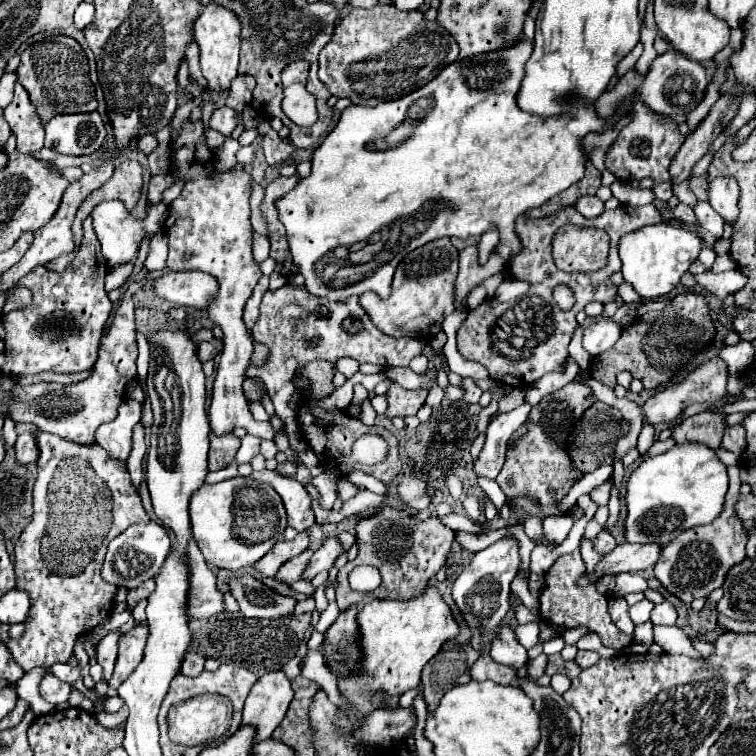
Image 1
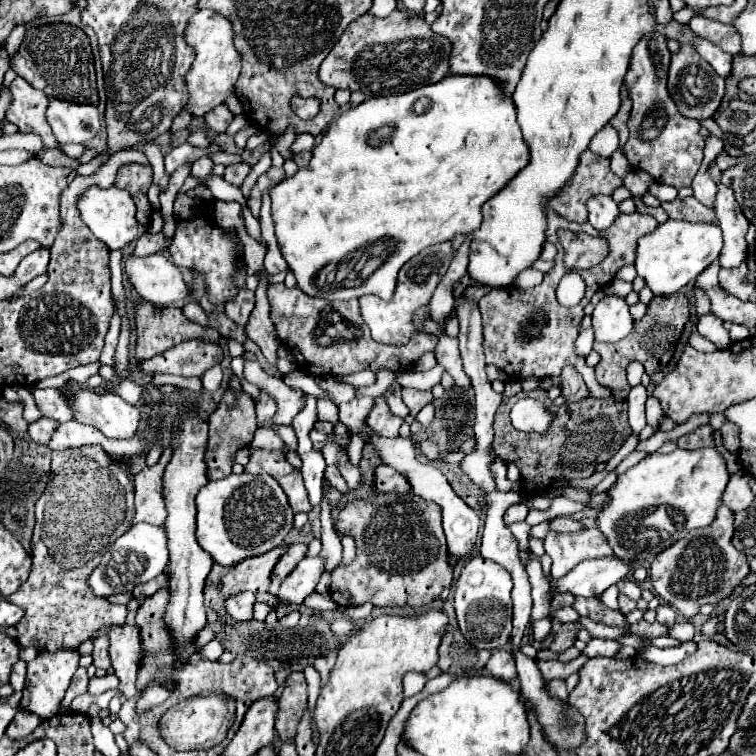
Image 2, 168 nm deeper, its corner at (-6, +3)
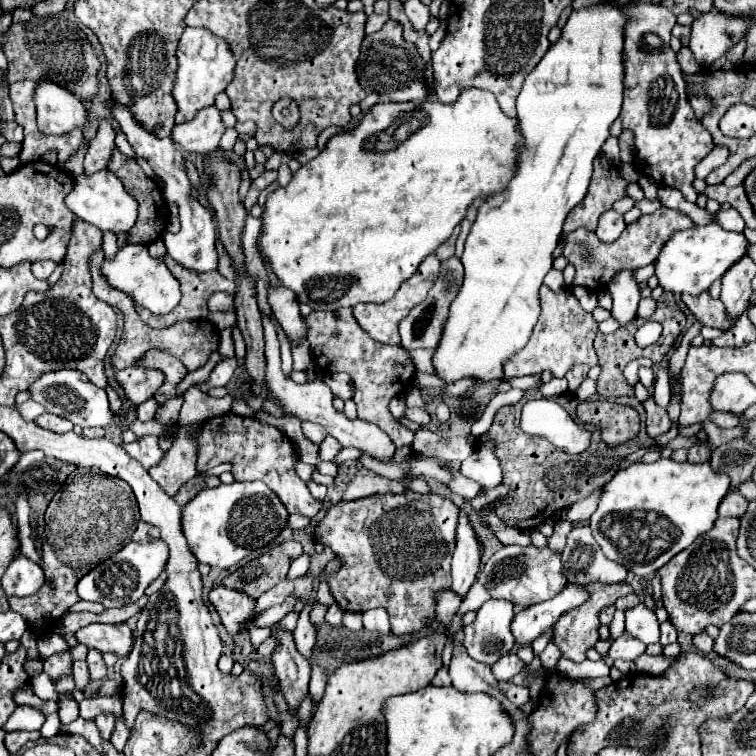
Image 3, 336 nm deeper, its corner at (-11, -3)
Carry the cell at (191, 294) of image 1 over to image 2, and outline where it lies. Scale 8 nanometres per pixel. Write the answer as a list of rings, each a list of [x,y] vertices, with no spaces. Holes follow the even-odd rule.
[[[155,253],[143,259],[129,257],[125,261],[125,271],[135,291],[159,307],[185,301],[189,295],[179,269],[163,253]]]

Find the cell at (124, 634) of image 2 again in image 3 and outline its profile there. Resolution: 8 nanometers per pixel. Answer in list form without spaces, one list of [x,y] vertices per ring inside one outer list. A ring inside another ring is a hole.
[[[92,623],[78,629],[74,637],[78,639],[78,643],[84,643],[86,647],[94,647],[100,653],[116,653],[118,657],[126,657],[132,649],[132,631],[126,623]]]

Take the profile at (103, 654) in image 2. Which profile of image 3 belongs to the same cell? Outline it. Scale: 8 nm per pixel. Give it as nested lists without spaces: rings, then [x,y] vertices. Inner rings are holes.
[[[88,649],[86,663],[88,663],[88,671],[90,671],[90,681],[100,681],[106,677],[106,663],[98,649]]]

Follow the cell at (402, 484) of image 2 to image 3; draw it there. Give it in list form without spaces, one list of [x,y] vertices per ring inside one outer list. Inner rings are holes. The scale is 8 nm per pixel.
[[[360,469],[348,483],[348,487],[342,495],[342,501],[356,501],[356,499],[370,497],[376,493],[402,493],[402,491],[404,491],[404,487],[400,481],[390,481],[368,469]]]

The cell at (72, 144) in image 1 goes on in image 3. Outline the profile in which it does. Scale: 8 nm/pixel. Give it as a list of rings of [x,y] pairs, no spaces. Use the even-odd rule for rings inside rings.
[[[36,81],[34,105],[42,135],[62,135],[74,127],[84,127],[88,111],[80,99],[54,81]]]

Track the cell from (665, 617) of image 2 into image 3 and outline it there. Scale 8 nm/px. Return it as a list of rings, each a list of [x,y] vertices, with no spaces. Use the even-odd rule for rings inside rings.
[[[670,621],[660,623],[660,631],[662,631],[662,635],[660,635],[660,643],[662,645],[668,645],[668,643],[674,643],[676,641],[676,629],[672,627]]]

